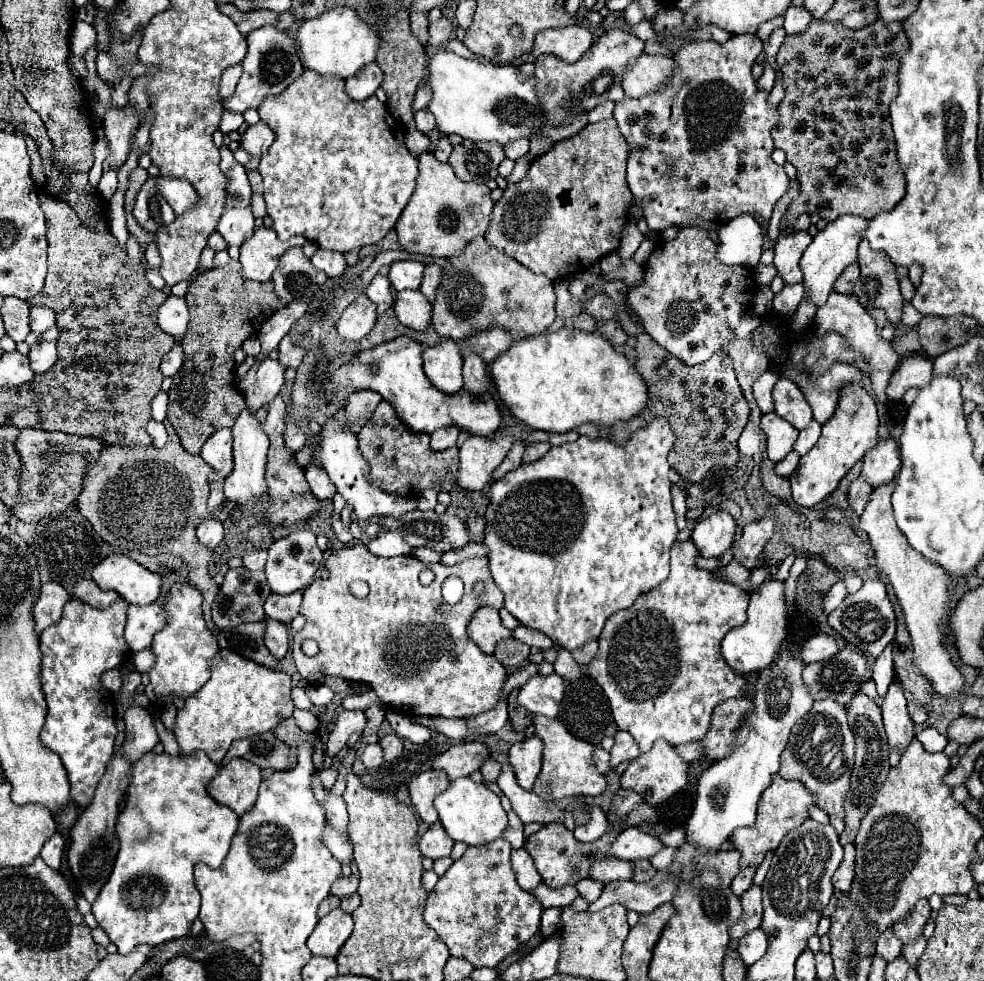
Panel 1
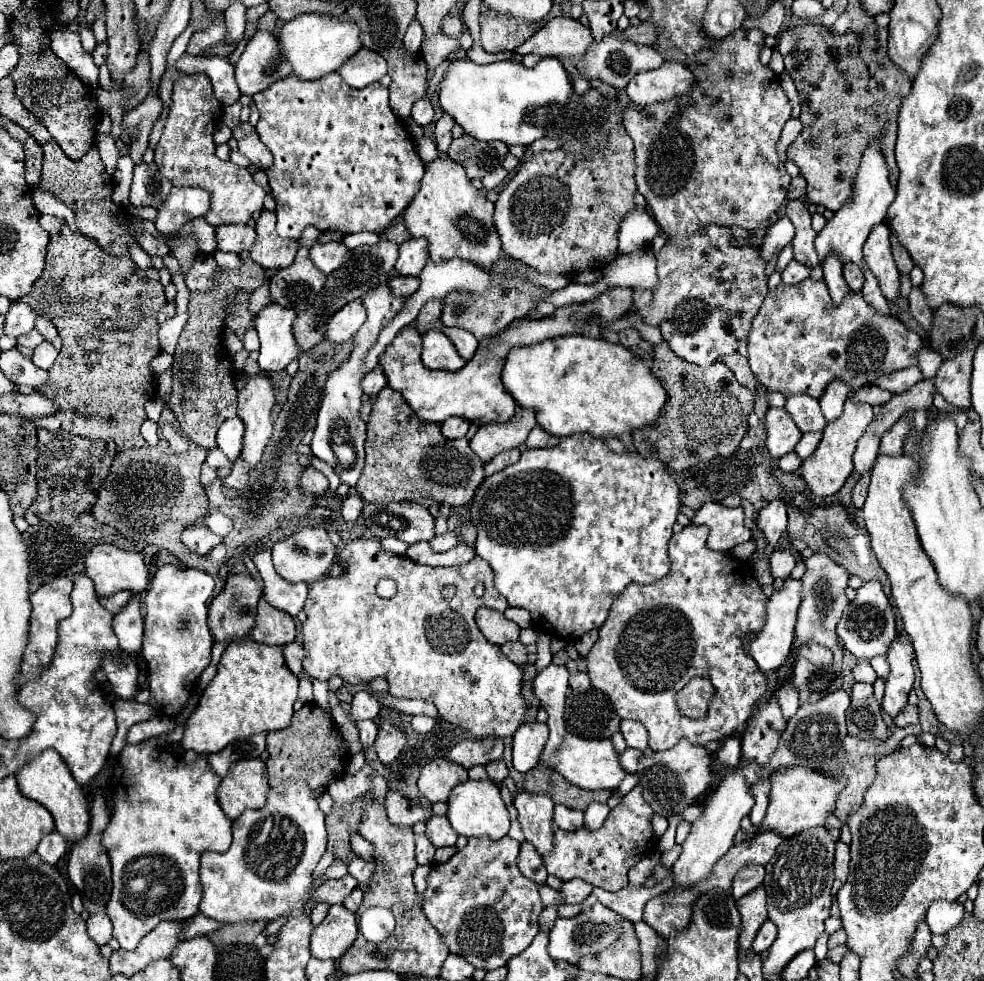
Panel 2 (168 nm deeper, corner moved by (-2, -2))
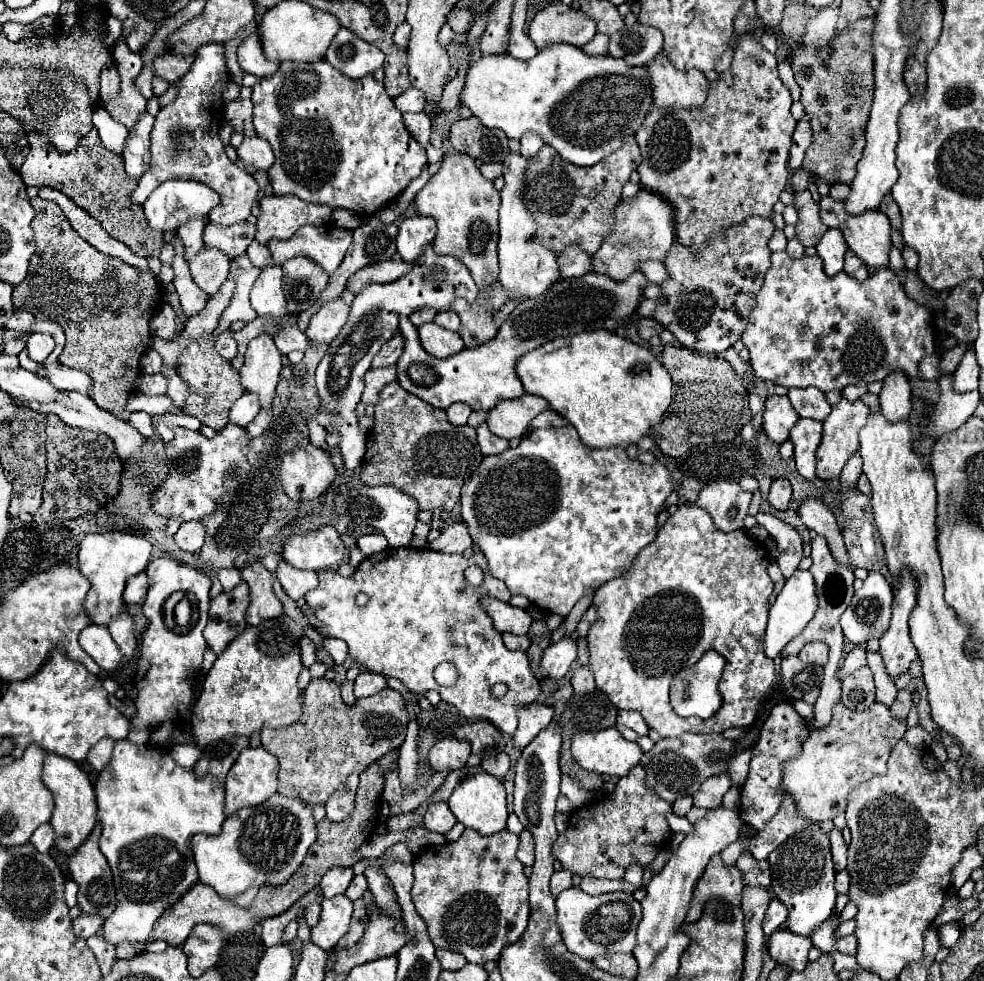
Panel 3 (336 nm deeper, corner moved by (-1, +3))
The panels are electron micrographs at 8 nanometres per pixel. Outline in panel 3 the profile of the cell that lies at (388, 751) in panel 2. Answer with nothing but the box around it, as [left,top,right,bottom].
[261,678,409,806]

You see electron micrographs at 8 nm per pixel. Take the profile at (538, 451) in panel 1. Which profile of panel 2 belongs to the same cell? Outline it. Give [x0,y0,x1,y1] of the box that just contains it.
[526,427,558,449]

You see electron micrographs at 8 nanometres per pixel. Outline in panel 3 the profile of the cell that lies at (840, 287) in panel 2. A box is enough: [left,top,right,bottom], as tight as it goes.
[817,228,847,276]

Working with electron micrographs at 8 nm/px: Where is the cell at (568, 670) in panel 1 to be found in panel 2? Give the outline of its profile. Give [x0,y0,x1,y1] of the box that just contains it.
[570,671,590,691]

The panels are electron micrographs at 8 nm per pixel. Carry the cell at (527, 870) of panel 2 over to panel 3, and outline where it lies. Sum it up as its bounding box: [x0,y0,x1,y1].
[517,830,535,866]

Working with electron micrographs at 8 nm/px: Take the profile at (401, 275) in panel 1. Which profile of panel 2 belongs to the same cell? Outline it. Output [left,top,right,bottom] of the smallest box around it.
[396,239,428,277]

